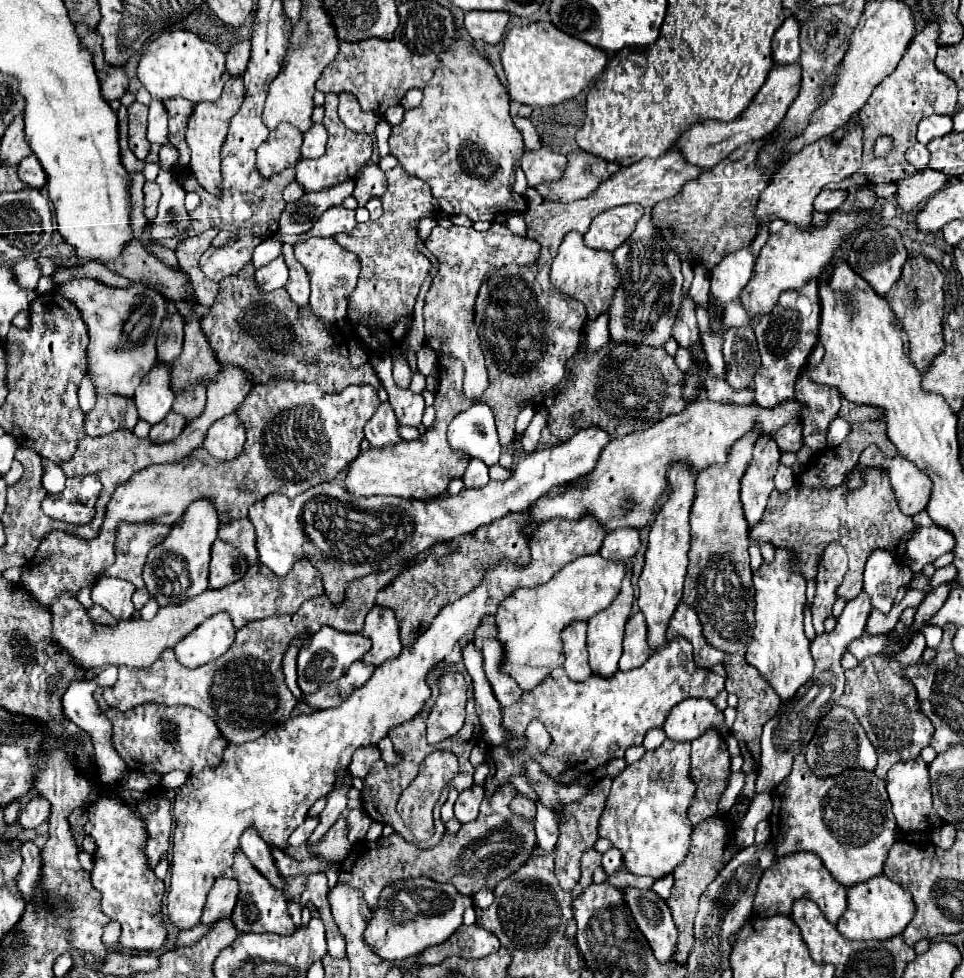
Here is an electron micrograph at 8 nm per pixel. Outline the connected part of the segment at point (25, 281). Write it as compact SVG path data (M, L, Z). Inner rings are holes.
M25 258L21 262L17 262L13 268L13 278L17 282L19 288L23 290L35 290L37 288L37 280L41 276L41 270L39 270L39 264L35 258Z

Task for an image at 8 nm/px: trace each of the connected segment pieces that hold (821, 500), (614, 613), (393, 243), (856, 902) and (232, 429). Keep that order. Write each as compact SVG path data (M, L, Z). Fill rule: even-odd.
M861 468L863 486L847 490L847 480L835 488L803 488L793 486L789 492L771 492L761 522L749 528L751 542L773 542L791 548L799 556L799 570L807 580L817 578L819 560L831 542L839 542L849 556L849 572L837 588L837 598L853 600L863 590L863 568L873 550L887 550L899 562L907 562L907 540L913 536L915 522L905 516L891 490L891 480L883 468Z
M631 572L627 574L619 596L613 604L599 614L595 614L587 622L587 650L589 650L589 664L593 674L597 676L613 676L619 668L617 662L621 658L621 642L623 642L623 628L631 614L633 602L633 588L631 588Z
M401 166L387 172L387 182L387 190L381 196L383 216L379 220L359 224L351 236L335 236L345 250L351 250L361 260L361 274L349 300L347 318L369 350L381 346L395 348L405 338L413 324L415 296L419 294L419 288L431 268L427 256L415 250L419 220L437 212L437 200L431 196L429 184L409 176Z
M879 876L849 888L847 910L837 922L837 930L849 940L889 940L891 936L903 934L913 916L915 904L911 894L887 876Z
M235 414L217 420L205 436L203 448L219 462L231 462L243 452L245 428Z

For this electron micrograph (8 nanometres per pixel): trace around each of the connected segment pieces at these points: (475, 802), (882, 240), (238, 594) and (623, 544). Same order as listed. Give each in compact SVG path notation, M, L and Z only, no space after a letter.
M471 786L465 792L459 794L455 802L455 818L459 822L473 822L479 814L479 804L483 800L483 788L481 786Z
M881 226L881 228L865 228L857 234L857 238L851 244L851 250L847 254L847 260L851 264L851 268L867 278L867 282L873 286L873 290L879 296L885 296L889 292L889 288L899 280L901 276L901 268L907 262L907 248L903 244L903 236L897 228L893 226Z
M299 560L291 568L291 572L283 578L275 576L267 566L257 564L255 568L249 568L245 578L239 582L221 588L221 590L205 590L203 594L189 598L187 602L179 606L165 606L159 608L157 616L153 620L123 620L115 626L103 626L95 624L87 610L81 606L79 600L73 596L59 596L55 600L55 606L51 606L53 614L53 630L57 630L57 644L63 648L69 656L73 656L75 666L83 670L91 670L97 666L113 664L113 666L149 666L153 664L163 650L173 648L179 640L183 640L191 630L195 630L203 620L215 616L217 612L227 612L235 624L235 628L243 628L245 624L269 616L281 616L281 614L295 614L299 606L315 596L323 594L323 584L319 570L307 562Z
M615 528L603 540L599 554L607 560L631 560L641 546L639 530L635 528Z

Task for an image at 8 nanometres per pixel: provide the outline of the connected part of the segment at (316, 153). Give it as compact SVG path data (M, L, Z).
M313 124L309 130L309 148L303 148L303 156L307 158L319 158L325 152L327 144L327 132L323 124Z

